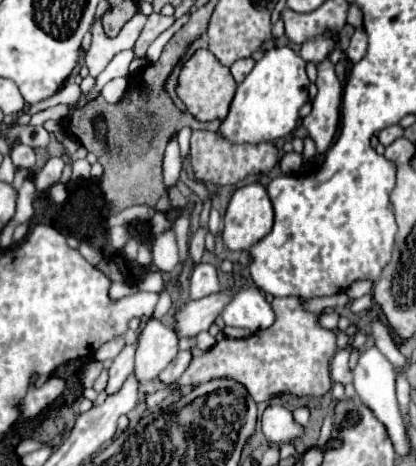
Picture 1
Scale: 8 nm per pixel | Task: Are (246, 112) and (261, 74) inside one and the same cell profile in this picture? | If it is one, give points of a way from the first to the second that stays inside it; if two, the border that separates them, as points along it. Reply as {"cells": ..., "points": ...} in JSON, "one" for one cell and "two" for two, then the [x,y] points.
{"cells":"one","points":[[252,93]]}

